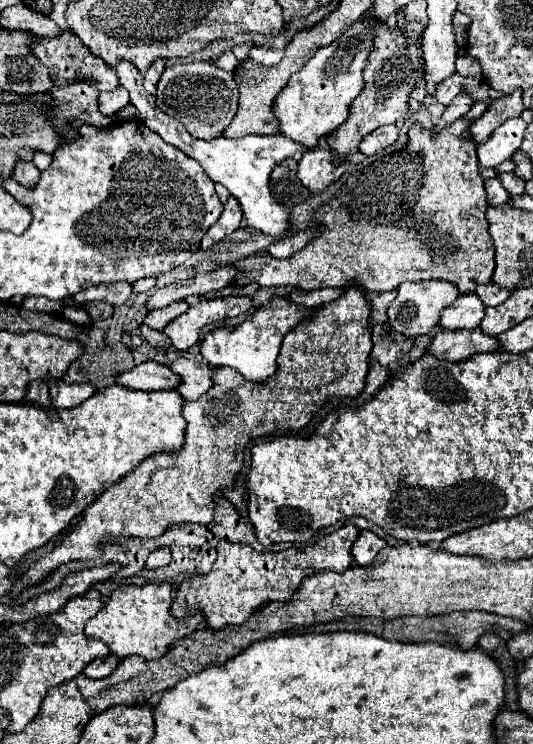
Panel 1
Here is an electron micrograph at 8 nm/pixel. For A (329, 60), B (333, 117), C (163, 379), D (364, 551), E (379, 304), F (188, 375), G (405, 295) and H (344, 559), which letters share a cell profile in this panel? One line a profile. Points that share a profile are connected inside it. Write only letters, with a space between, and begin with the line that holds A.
A B
C
D
E
F
G
H

